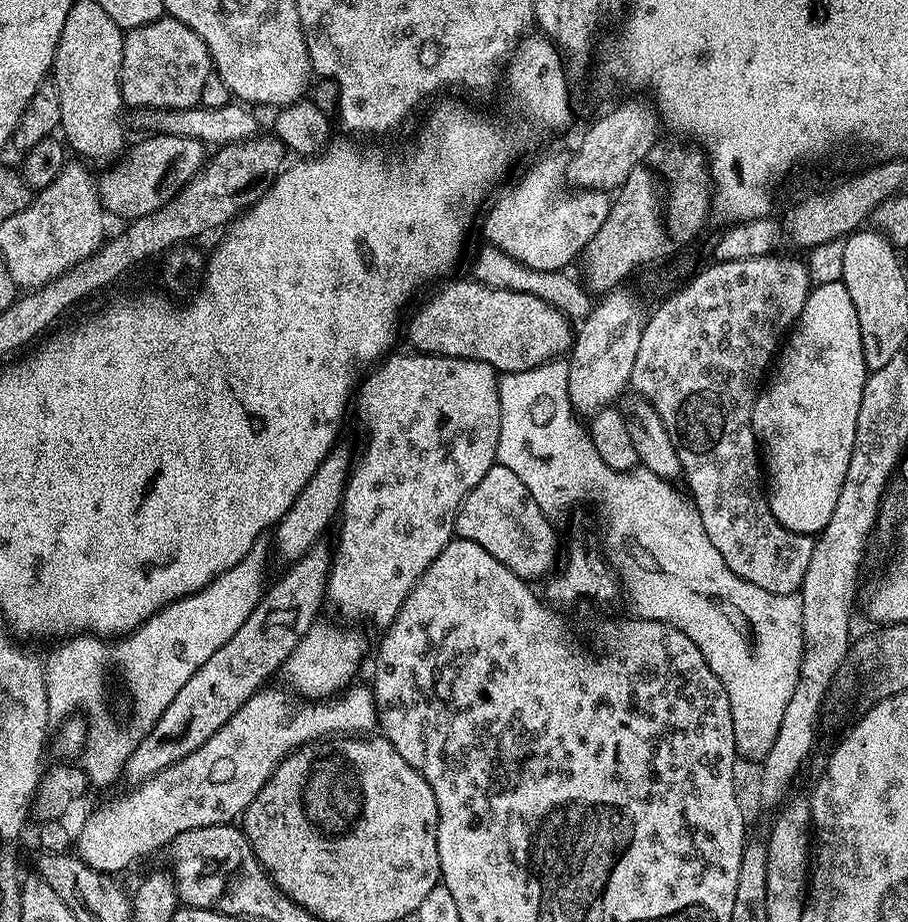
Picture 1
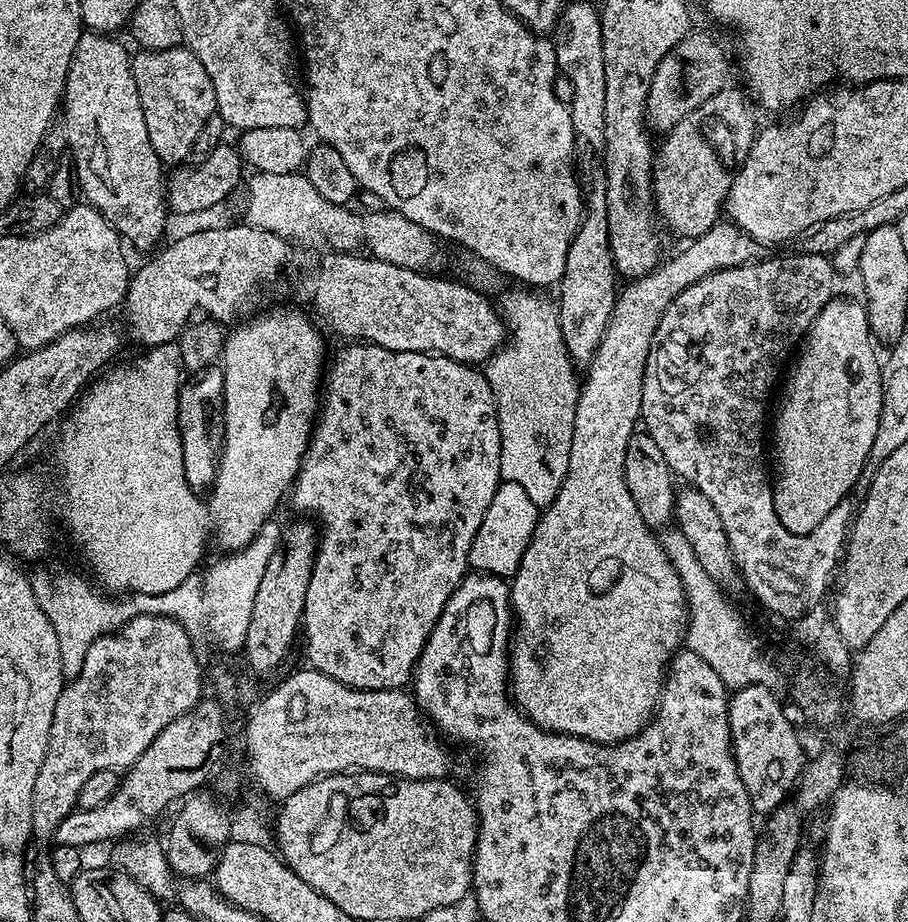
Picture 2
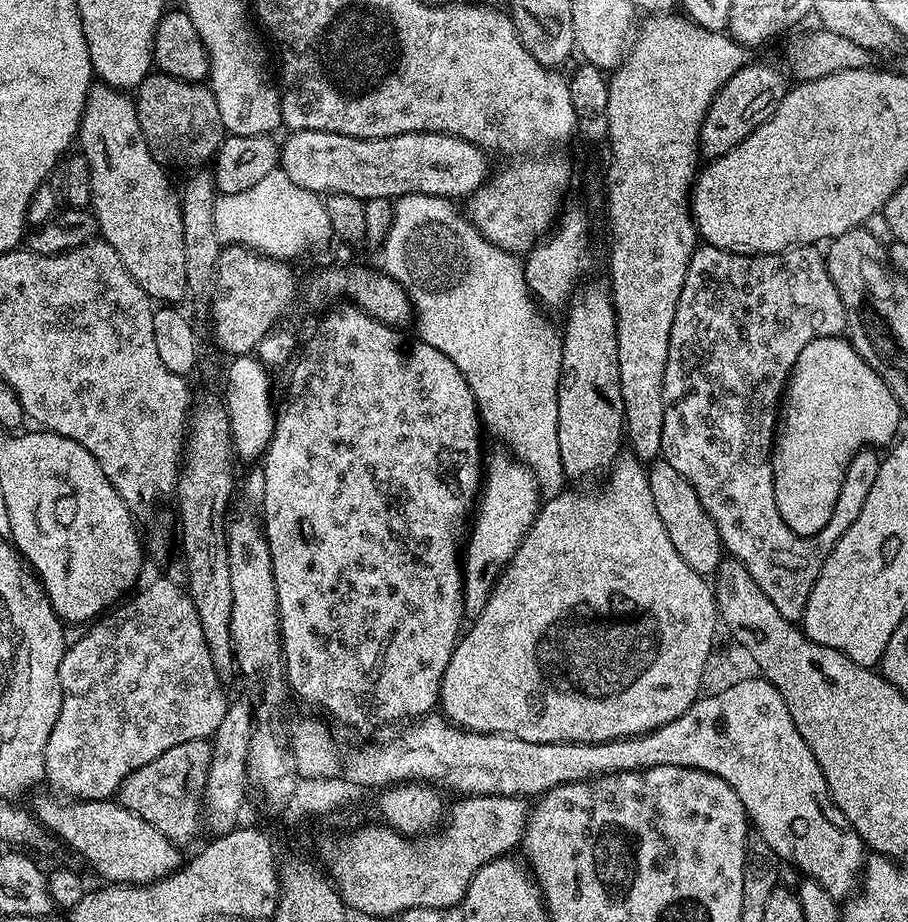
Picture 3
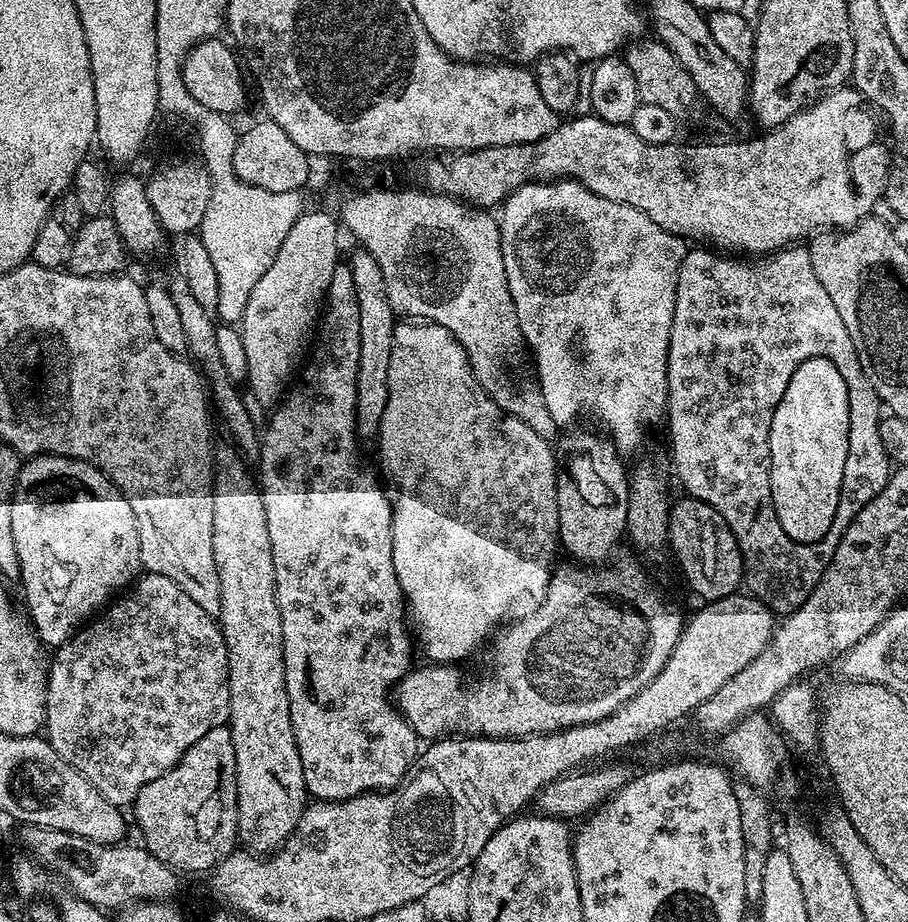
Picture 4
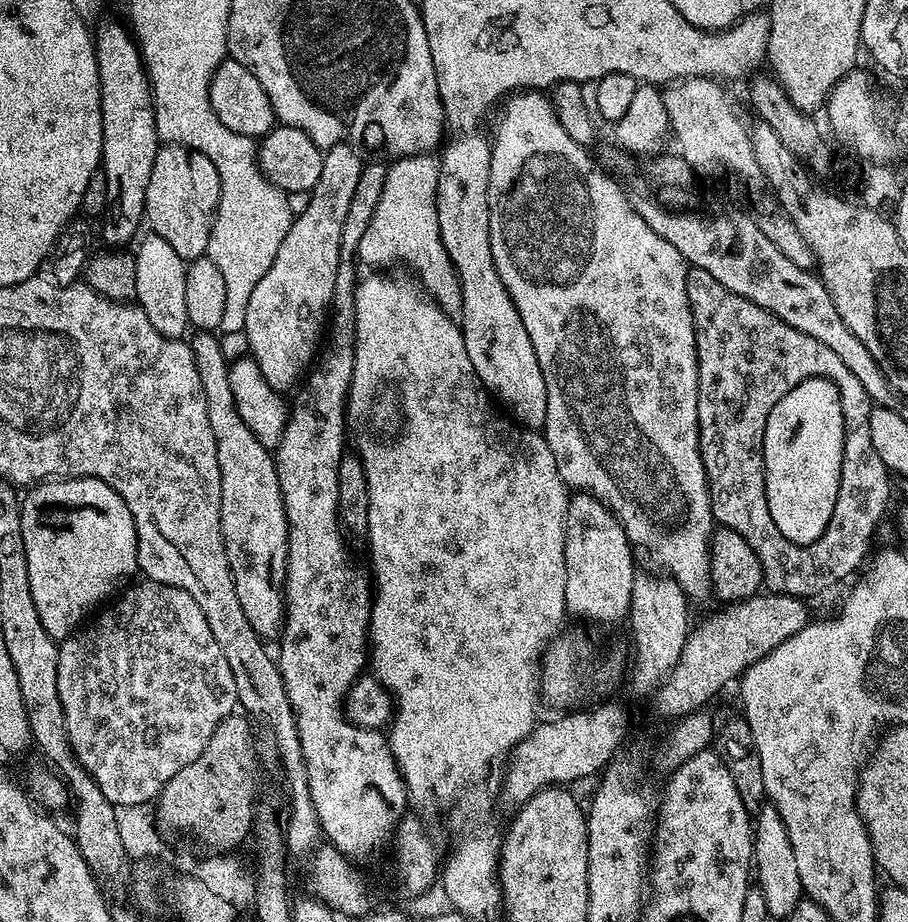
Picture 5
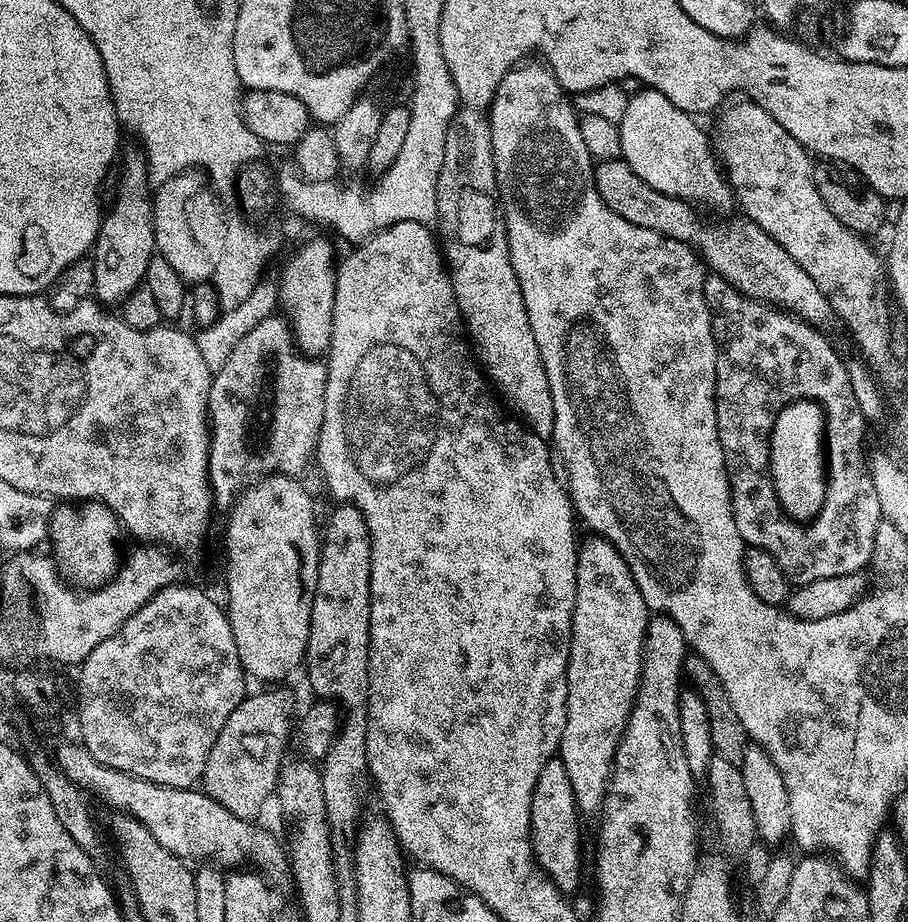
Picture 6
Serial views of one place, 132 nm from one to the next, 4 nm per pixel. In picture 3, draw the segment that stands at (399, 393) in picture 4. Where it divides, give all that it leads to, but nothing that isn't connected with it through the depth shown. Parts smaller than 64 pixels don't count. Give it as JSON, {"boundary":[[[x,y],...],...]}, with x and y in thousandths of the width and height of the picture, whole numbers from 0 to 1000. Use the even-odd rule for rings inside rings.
{"boundary":[[[555,488],[544,491],[539,499],[536,496],[531,512],[531,528],[518,564],[518,576],[509,594],[511,663],[517,669],[522,670],[531,657],[535,657],[548,621],[566,605],[577,580],[595,556],[596,546],[595,528],[579,504]]]}

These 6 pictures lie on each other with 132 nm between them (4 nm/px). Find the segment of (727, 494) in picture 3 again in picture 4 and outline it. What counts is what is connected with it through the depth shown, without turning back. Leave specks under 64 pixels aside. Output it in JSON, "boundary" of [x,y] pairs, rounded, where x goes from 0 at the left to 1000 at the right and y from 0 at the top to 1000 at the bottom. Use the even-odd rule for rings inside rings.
{"boundary":[[[759,268],[753,274],[749,292],[744,298],[744,326],[742,328],[742,336],[740,337],[740,357],[738,358],[738,371],[736,372],[736,441],[733,444],[737,469],[736,482],[740,485],[740,503],[744,507],[744,516],[749,520],[750,527],[758,533],[754,535],[761,541],[772,542],[782,549],[786,549],[786,553],[791,553],[791,557],[795,557],[795,562],[800,562],[800,570],[804,570],[804,575],[815,593],[815,599],[819,602],[819,633],[823,641],[831,646],[834,651],[840,653],[851,666],[867,666],[874,663],[879,657],[883,657],[883,653],[888,653],[888,649],[892,649],[896,636],[901,636],[901,631],[905,627],[910,614],[916,608],[916,602],[927,584],[927,579],[937,570],[944,557],[958,546],[961,538],[965,538],[972,531],[974,524],[978,522],[980,498],[976,486],[971,482],[971,474],[968,470],[968,462],[971,454],[971,439],[967,427],[963,423],[963,418],[958,415],[958,410],[945,388],[945,380],[932,358],[932,349],[927,349],[927,341],[923,341],[922,334],[919,333],[919,326],[914,324],[914,319],[910,319],[910,310],[905,310],[905,306],[901,306],[901,297],[896,297],[889,277],[863,278],[868,275],[855,275],[849,280],[838,281],[841,282],[838,286],[824,287],[814,286],[811,282],[801,282],[797,279],[801,277],[790,275],[787,272],[784,273],[779,273],[775,269]],[[902,386],[911,390],[916,390],[919,397],[923,397],[927,410],[932,414],[934,435],[936,436],[934,491],[932,492],[932,505],[927,509],[927,531],[923,540],[923,553],[919,557],[919,566],[914,570],[914,575],[910,575],[910,579],[901,588],[896,588],[895,590],[878,590],[876,586],[871,586],[868,581],[863,580],[861,566],[857,566],[855,554],[852,553],[852,544],[850,543],[850,513],[846,502],[846,463],[850,457],[855,438],[861,432],[861,427],[866,423],[866,419],[870,414],[874,401],[883,393],[888,393],[892,388],[901,388]]]}

